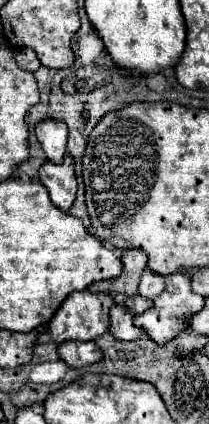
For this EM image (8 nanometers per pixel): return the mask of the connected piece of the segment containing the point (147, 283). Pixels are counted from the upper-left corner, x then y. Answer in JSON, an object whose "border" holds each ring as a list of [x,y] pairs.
{"border":[[[148,269],[144,271],[144,277],[140,281],[140,295],[144,299],[156,299],[162,291],[164,291],[166,283],[162,277],[156,277],[156,273],[148,273]]]}

